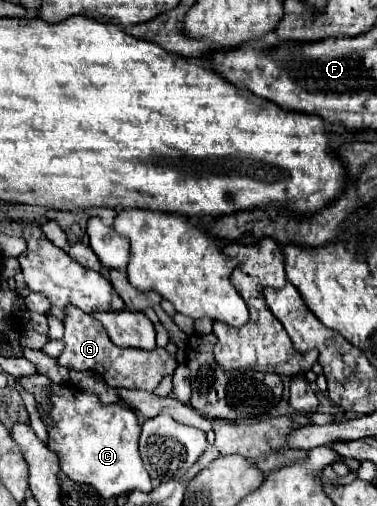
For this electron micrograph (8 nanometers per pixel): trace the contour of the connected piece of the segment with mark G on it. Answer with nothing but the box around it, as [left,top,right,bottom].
[57,309,177,393]

